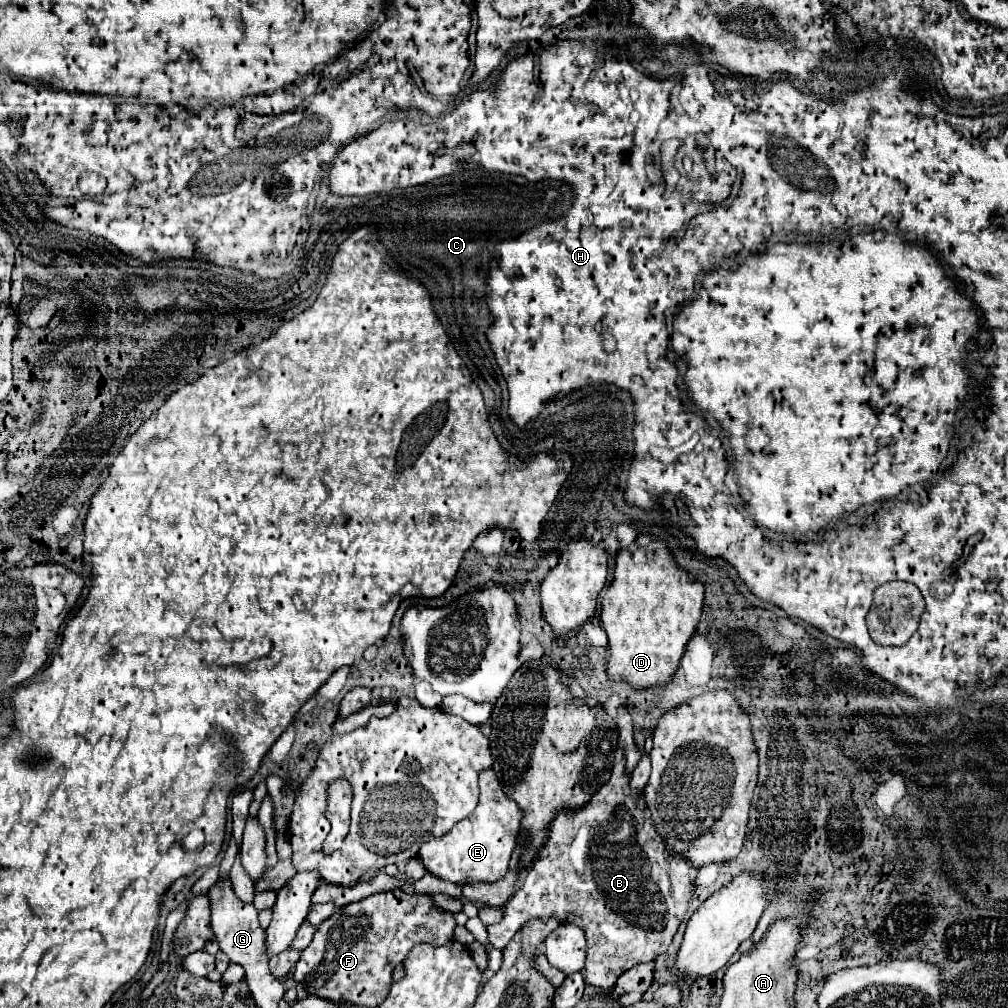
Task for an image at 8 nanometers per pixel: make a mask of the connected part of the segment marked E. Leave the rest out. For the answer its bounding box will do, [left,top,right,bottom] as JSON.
[418,769,522,885]

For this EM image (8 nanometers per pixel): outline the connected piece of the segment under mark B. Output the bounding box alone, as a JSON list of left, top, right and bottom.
[486,759,698,987]

